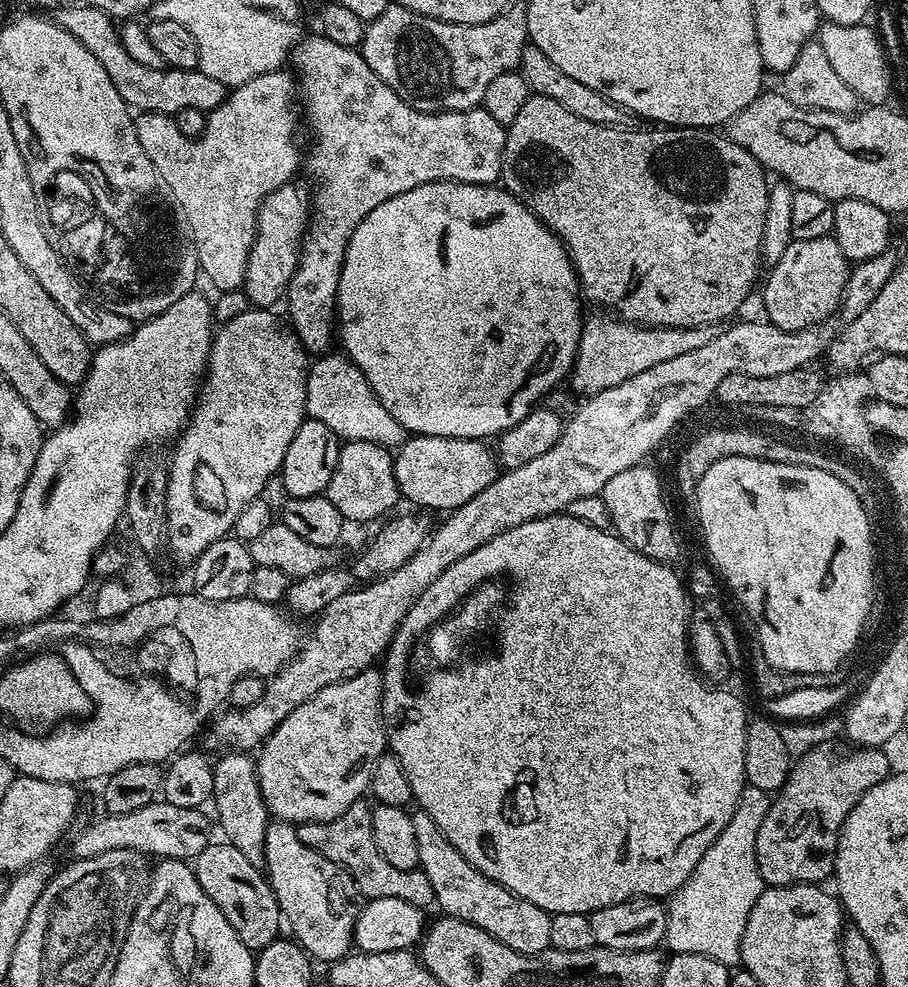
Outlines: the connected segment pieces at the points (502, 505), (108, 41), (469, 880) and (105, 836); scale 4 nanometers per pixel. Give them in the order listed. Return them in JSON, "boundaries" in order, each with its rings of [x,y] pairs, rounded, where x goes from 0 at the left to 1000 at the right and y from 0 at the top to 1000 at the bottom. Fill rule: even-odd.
{"boundaries":[[[[845,326],[811,327],[803,327],[801,331],[793,334],[798,334],[798,336],[790,335],[782,342],[782,347],[778,347],[778,351],[769,351],[769,355],[747,359],[747,363],[738,363],[735,367],[725,367],[725,371],[716,371],[716,375],[707,375],[707,379],[698,379],[698,383],[689,383],[689,387],[681,387],[681,391],[672,391],[663,395],[663,399],[646,402],[640,408],[638,415],[622,429],[617,447],[606,452],[601,460],[595,461],[594,464],[584,464],[579,472],[552,477],[546,486],[540,488],[540,492],[535,492],[535,496],[522,501],[518,509],[509,509],[509,513],[492,520],[486,526],[489,528],[481,535],[479,532],[475,536],[471,546],[458,558],[456,565],[438,573],[438,578],[420,584],[417,588],[393,594],[388,599],[377,602],[377,606],[363,610],[363,614],[359,614],[359,618],[347,625],[345,632],[348,633],[345,634],[340,644],[338,641],[326,666],[292,692],[289,707],[284,707],[280,715],[250,719],[251,721],[243,720],[237,726],[238,735],[236,735],[237,729],[232,735],[235,752],[242,757],[242,760],[278,760],[278,757],[281,759],[313,730],[315,723],[319,723],[319,719],[346,707],[350,699],[390,687],[390,683],[411,676],[426,662],[427,653],[432,651],[434,642],[443,626],[452,618],[452,614],[465,602],[465,598],[469,598],[469,594],[474,594],[474,590],[478,590],[478,586],[482,586],[482,582],[491,578],[491,573],[500,573],[504,565],[513,565],[513,561],[526,557],[526,553],[540,549],[540,545],[566,533],[575,533],[575,529],[584,529],[598,523],[611,523],[626,517],[629,510],[635,509],[639,505],[662,502],[667,488],[672,488],[672,484],[685,480],[685,476],[694,476],[699,470],[709,470],[713,462],[743,436],[744,429],[752,421],[769,416],[780,404],[783,406],[789,400],[791,387],[795,387],[795,383],[801,383],[804,379],[852,383],[852,379],[882,376],[893,370],[890,368],[902,360],[904,362],[921,340],[920,335],[916,336],[912,328],[895,329],[882,335],[867,336]]],[[[88,2],[80,8],[67,6],[61,9],[59,19],[64,26],[81,34],[81,39],[86,39],[86,43],[90,43],[90,47],[95,47],[95,51],[108,59],[108,63],[112,63],[112,71],[117,71],[117,75],[121,75],[121,83],[126,83],[126,91],[130,91],[142,110],[151,114],[173,113],[180,118],[193,119],[196,111],[213,109],[228,116],[251,99],[252,90],[222,72],[165,71],[165,67],[148,63],[148,59],[143,59],[143,51],[139,51],[134,43],[129,21],[111,8],[99,6],[96,2]]],[[[458,821],[454,823],[456,846],[460,848],[460,869],[463,882],[474,890],[474,898],[478,898],[479,915],[485,916],[485,924],[490,928],[499,928],[506,932],[518,934],[535,946],[548,950],[562,963],[570,963],[580,969],[599,965],[606,959],[606,934],[608,928],[601,922],[588,918],[588,914],[579,914],[570,910],[562,902],[557,902],[548,894],[544,894],[535,886],[531,886],[482,841],[478,829],[474,825]]],[[[173,809],[169,815],[148,821],[148,825],[129,827],[111,826],[111,831],[97,835],[79,851],[79,867],[85,871],[104,869],[121,861],[134,861],[140,864],[144,859],[150,863],[164,863],[171,869],[182,871],[215,872],[222,861],[231,854],[229,831],[218,819],[187,817],[180,809]]]]}

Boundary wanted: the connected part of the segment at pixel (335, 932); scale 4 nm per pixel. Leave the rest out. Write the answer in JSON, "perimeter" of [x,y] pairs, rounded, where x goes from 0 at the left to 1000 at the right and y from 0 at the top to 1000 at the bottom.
{"perimeter":[[[301,830],[293,841],[291,854],[291,879],[293,891],[300,900],[302,910],[308,919],[309,929],[322,939],[320,947],[327,956],[331,956],[345,974],[358,973],[365,975],[376,973],[378,969],[389,964],[388,947],[392,941],[392,931],[399,919],[396,900],[392,891],[377,877],[363,873],[350,861],[337,857],[328,849],[326,836],[313,831]]]}

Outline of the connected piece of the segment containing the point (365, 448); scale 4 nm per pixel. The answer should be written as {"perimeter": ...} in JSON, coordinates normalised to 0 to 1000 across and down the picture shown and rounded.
{"perimeter":[[[384,446],[376,453],[372,472],[363,484],[359,502],[363,509],[368,509],[368,513],[372,513],[380,528],[414,527],[423,522],[426,524],[426,519],[436,510],[442,510],[443,504],[432,475],[433,465],[433,459],[428,455],[412,448]]]}

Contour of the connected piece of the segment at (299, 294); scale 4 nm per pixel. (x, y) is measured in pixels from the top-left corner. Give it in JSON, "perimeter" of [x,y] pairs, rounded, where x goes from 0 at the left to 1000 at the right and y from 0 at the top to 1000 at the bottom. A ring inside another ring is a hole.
{"perimeter":[[[345,34],[340,41],[338,39],[331,40],[326,45],[320,52],[319,69],[323,74],[328,75],[328,97],[333,102],[334,117],[335,113],[339,117],[339,130],[344,133],[344,151],[340,154],[338,151],[337,154],[337,174],[339,170],[340,176],[348,181],[349,190],[348,199],[346,195],[346,200],[341,205],[341,226],[330,248],[330,264],[317,287],[315,309],[317,308],[318,321],[316,320],[316,323],[319,325],[322,335],[325,336],[331,349],[335,350],[340,358],[357,359],[365,354],[361,352],[365,351],[366,344],[368,349],[368,337],[372,332],[372,313],[370,311],[372,286],[377,278],[383,246],[390,237],[390,233],[399,225],[399,221],[403,221],[407,217],[407,213],[412,213],[412,209],[421,209],[421,205],[425,205],[438,197],[447,197],[447,193],[456,193],[456,188],[465,188],[469,184],[499,182],[500,184],[513,184],[514,186],[545,187],[551,182],[551,173],[553,172],[557,130],[556,127],[544,124],[544,120],[540,120],[540,116],[531,107],[519,109],[512,113],[466,113],[465,111],[456,111],[450,105],[443,103],[443,99],[438,99],[438,95],[434,95],[434,91],[430,91],[430,87],[425,87],[425,83],[421,83],[421,79],[416,79],[416,75],[412,75],[412,71],[407,71],[400,52],[382,49],[381,47],[372,47],[372,43],[363,43],[358,36],[351,34]]]}

